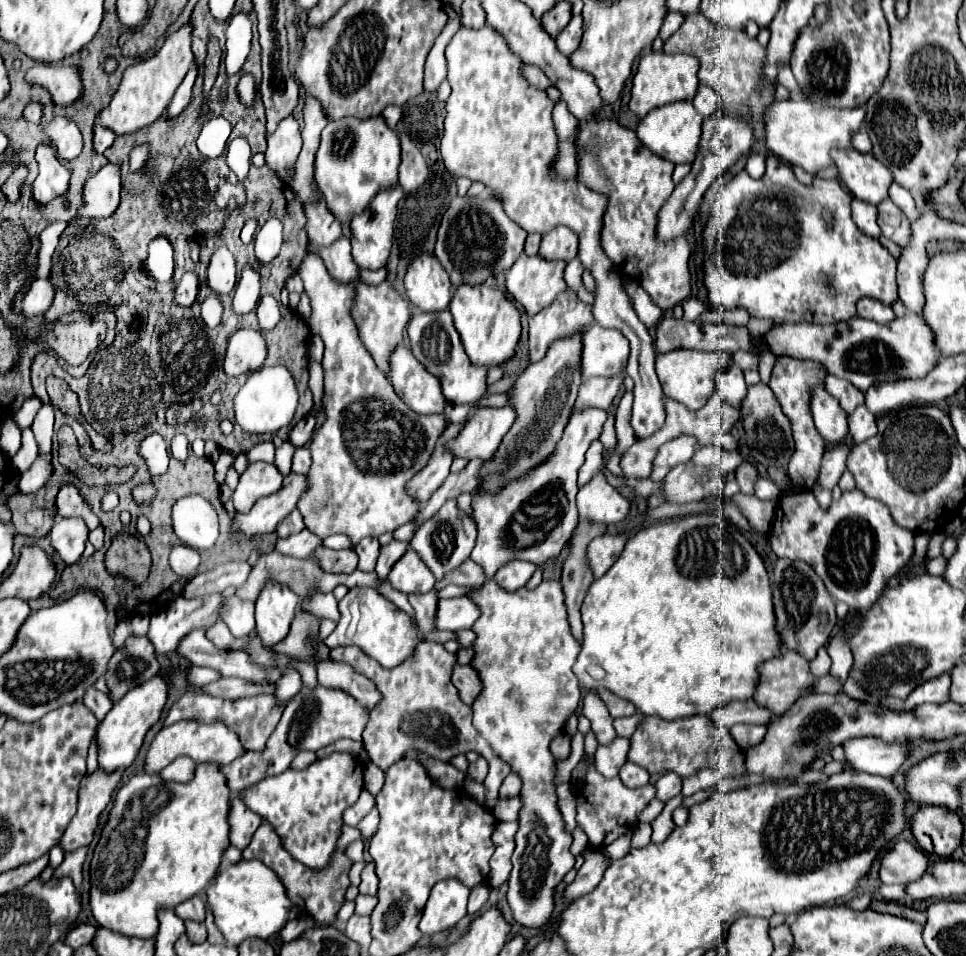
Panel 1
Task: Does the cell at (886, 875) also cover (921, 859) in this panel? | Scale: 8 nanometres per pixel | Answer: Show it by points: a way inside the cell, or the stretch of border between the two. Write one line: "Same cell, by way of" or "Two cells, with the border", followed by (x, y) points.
Same cell, by way of (892, 879)

